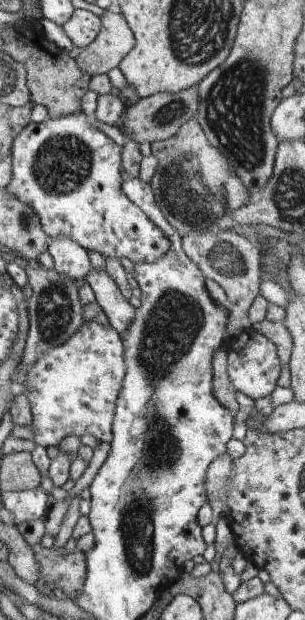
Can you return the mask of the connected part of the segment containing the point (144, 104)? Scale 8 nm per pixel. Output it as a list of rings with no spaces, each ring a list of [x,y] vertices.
[[[199,86],[179,91],[175,94],[157,93],[147,98],[140,98],[137,103],[126,105],[121,130],[125,135],[132,135],[139,144],[145,141],[163,142],[178,133],[178,130],[192,118],[197,117],[199,106]]]

